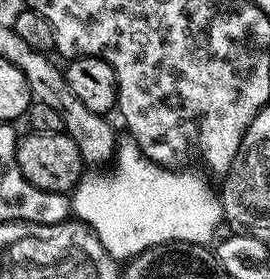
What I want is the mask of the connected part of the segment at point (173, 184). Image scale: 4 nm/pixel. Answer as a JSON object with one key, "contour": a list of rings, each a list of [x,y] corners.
{"contour":[[[133,140],[125,141],[117,143],[112,158],[114,174],[83,173],[82,179],[72,191],[73,217],[86,223],[100,244],[104,244],[104,248],[116,260],[129,260],[150,246],[159,246],[165,242],[213,243],[218,225],[221,227],[224,222],[222,204],[215,187],[213,190],[200,175],[190,170],[166,170],[170,168],[146,158],[141,147]]]}

